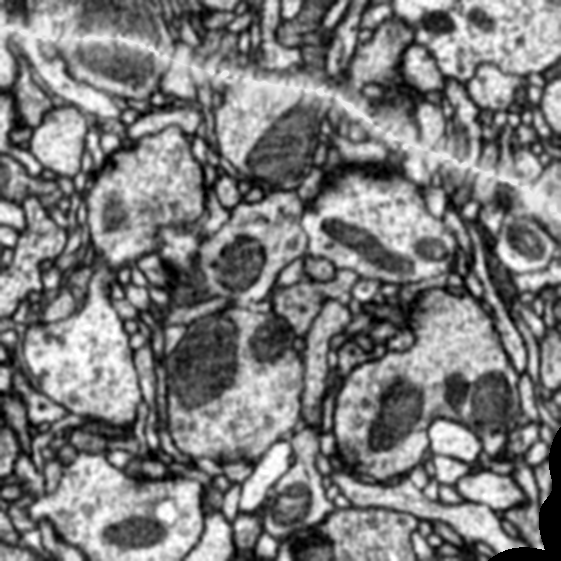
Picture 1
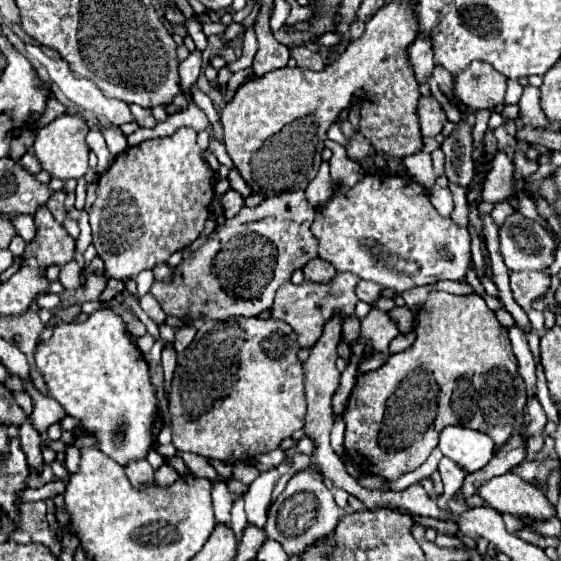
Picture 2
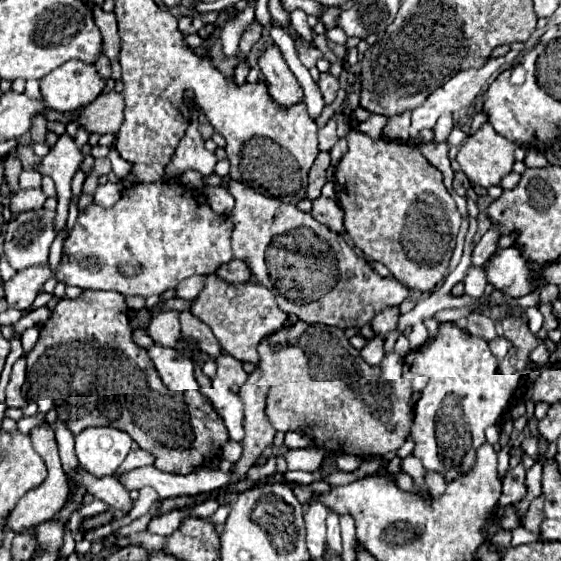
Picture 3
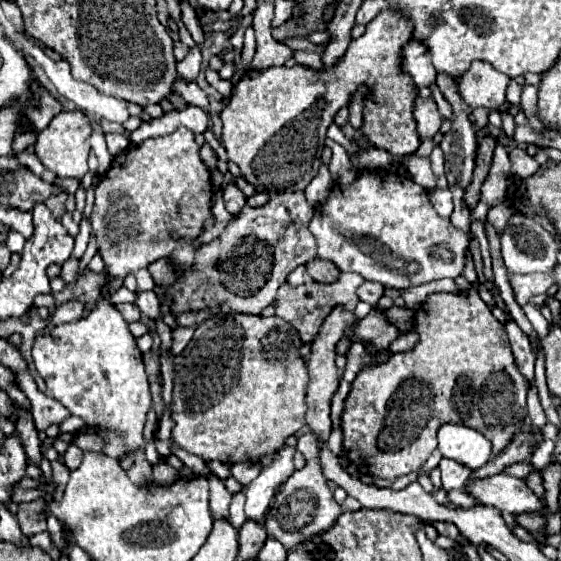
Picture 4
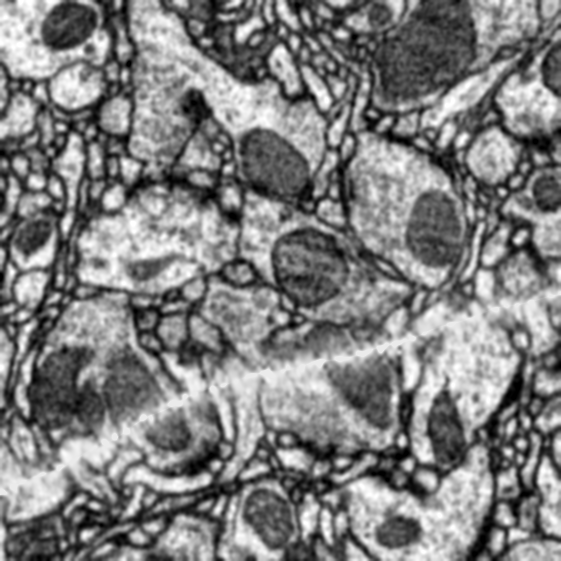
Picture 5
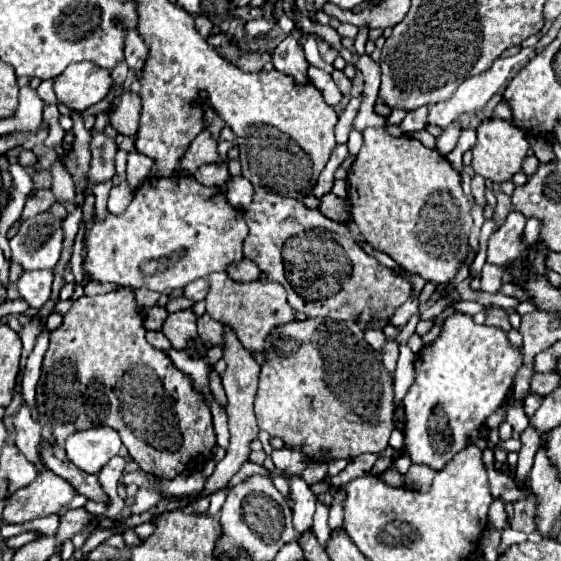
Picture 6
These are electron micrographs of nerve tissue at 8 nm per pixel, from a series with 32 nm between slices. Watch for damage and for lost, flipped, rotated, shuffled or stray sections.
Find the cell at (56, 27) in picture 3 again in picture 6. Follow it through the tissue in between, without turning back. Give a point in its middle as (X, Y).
(40, 29)

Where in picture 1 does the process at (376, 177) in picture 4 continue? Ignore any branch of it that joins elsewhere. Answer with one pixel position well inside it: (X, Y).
(374, 222)

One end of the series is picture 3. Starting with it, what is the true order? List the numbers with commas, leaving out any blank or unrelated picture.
3, 5, 6, 2, 4, 1

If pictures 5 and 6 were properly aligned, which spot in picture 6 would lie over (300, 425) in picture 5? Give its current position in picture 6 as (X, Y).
(293, 427)

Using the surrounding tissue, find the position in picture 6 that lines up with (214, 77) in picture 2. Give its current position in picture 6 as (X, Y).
(346, 77)

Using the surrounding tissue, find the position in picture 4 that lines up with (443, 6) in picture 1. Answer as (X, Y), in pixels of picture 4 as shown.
(436, 4)

